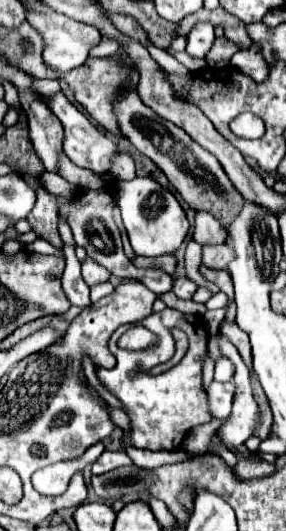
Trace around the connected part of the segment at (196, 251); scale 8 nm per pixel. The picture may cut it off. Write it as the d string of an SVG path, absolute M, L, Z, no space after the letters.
M195 241L187 243L187 251L185 251L185 269L187 269L187 277L191 281L195 281L199 287L209 287L213 293L217 293L219 289L213 283L203 281L201 273L199 273L199 265L201 265L201 245Z

